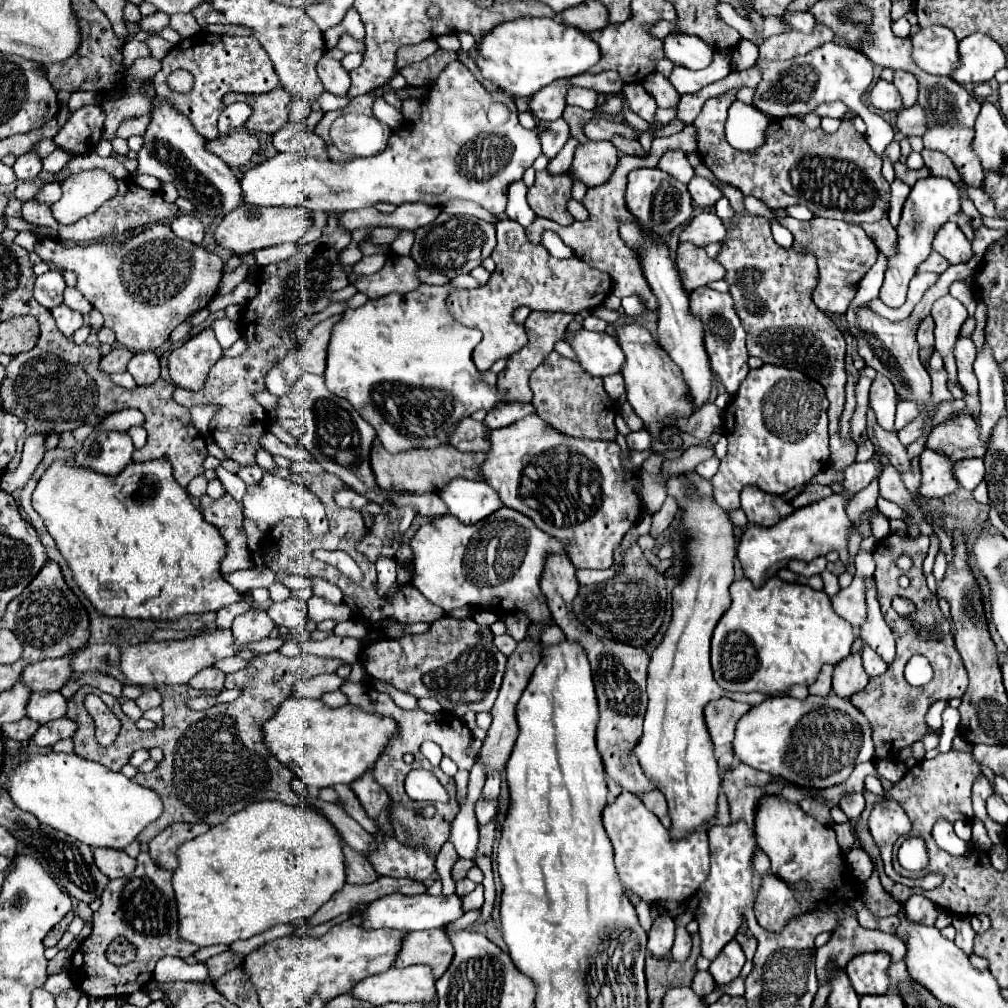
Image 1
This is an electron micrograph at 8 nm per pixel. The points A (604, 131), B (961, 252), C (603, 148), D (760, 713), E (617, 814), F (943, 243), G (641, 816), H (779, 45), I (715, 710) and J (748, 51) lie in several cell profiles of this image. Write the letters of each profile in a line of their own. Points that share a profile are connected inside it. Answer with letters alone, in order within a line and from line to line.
A
B F
C
D
E G
H
I
J

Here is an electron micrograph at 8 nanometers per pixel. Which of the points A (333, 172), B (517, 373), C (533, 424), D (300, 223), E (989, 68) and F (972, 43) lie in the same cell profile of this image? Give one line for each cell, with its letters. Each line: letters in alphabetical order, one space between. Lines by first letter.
A
B
C
D
E F

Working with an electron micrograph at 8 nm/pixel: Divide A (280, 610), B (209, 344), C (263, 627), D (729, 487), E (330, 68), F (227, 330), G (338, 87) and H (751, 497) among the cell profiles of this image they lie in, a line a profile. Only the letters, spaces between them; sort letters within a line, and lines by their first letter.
A
B
C
D
E G
F
H

